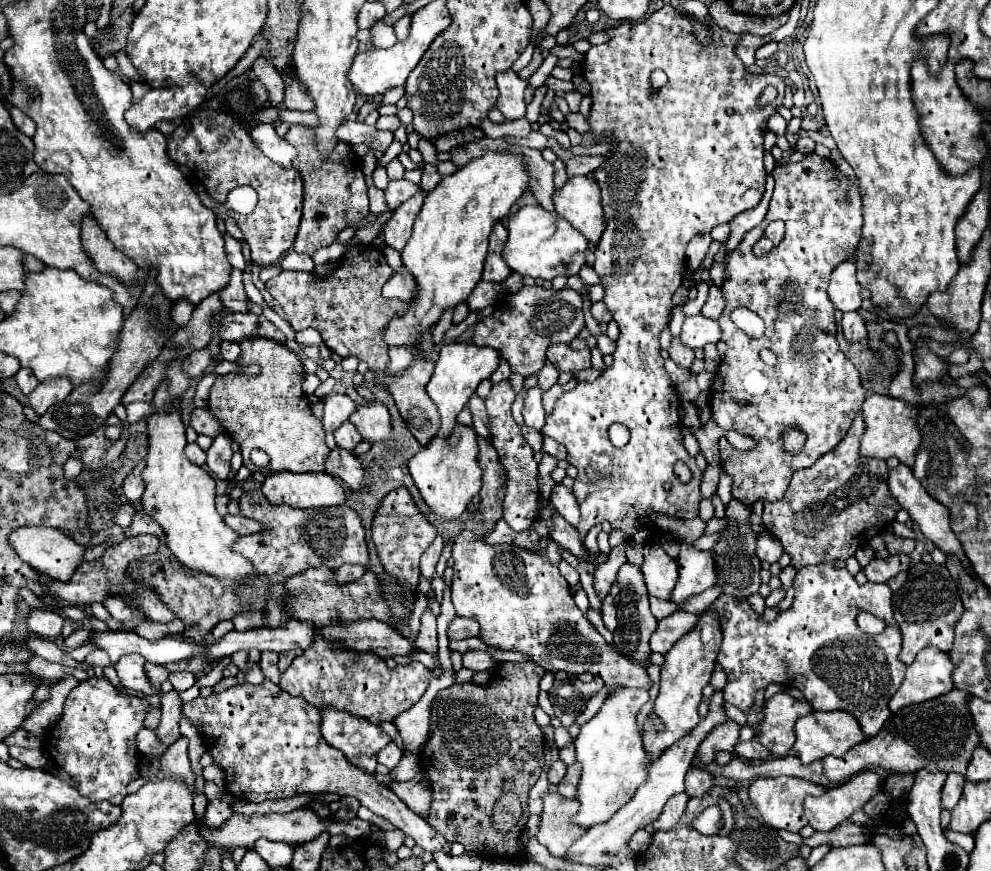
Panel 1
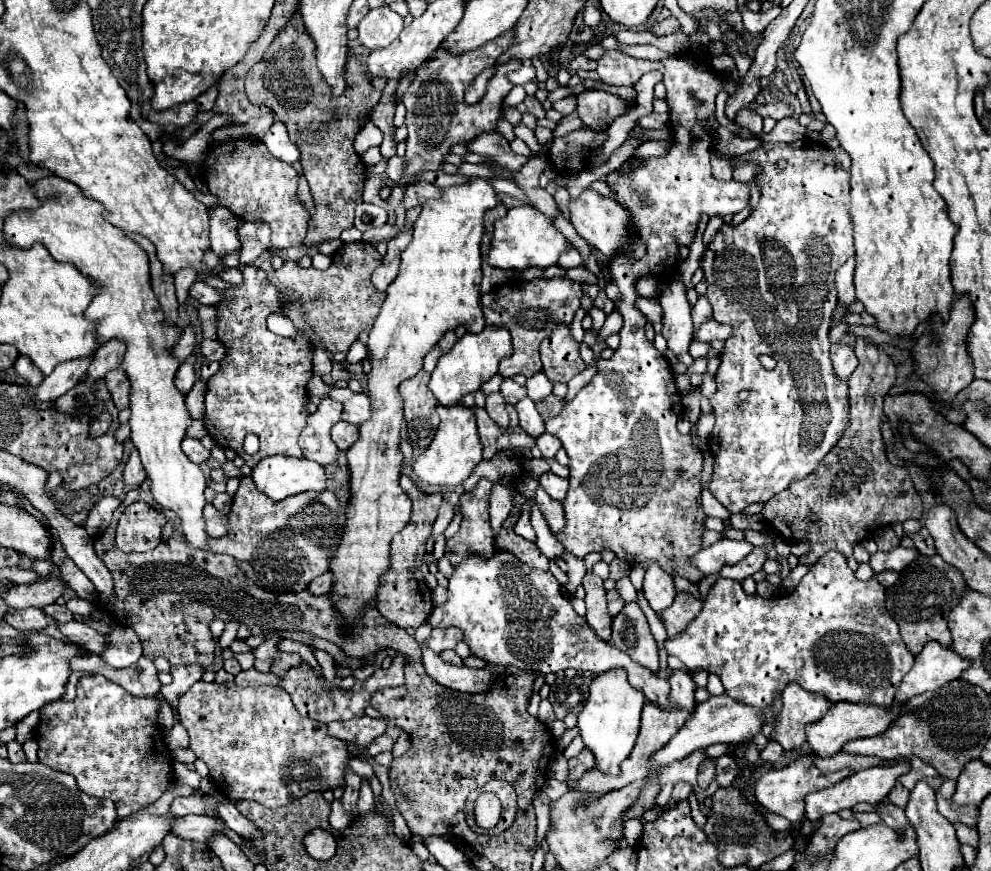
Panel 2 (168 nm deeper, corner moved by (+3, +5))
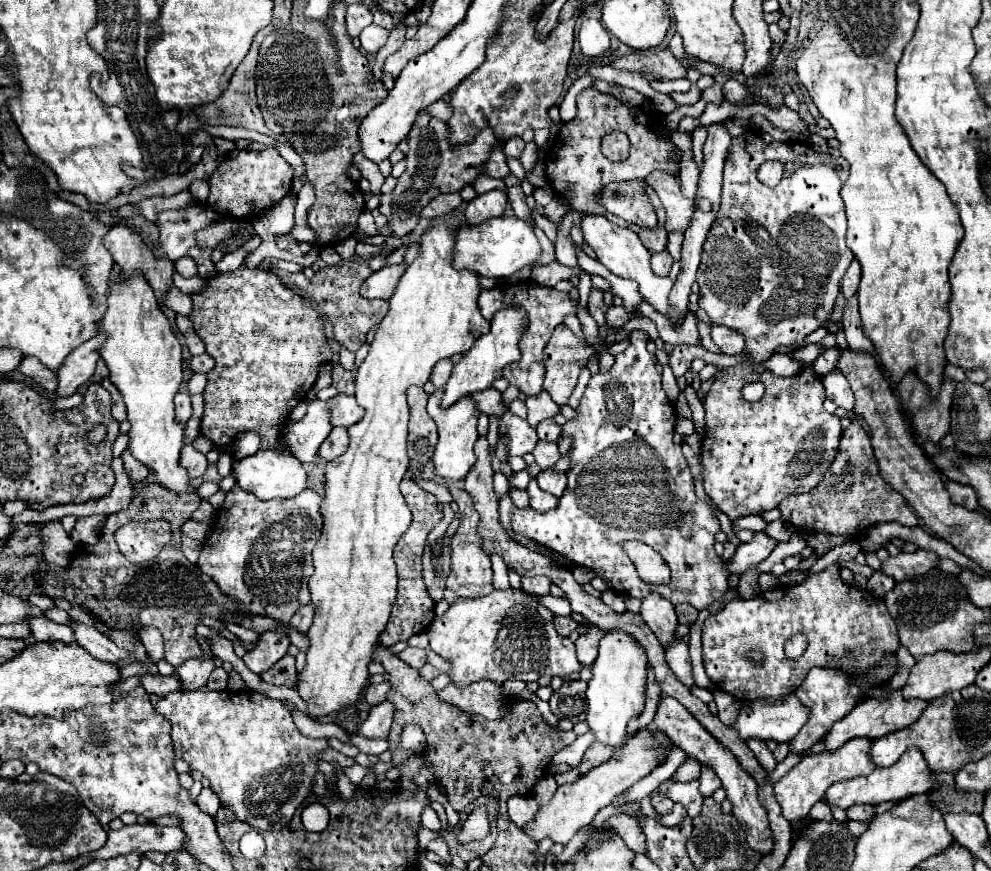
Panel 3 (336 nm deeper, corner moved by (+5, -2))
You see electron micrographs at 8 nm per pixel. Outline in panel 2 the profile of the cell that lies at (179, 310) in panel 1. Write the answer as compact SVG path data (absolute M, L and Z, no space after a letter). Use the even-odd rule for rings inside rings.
M179 269L179 273L175 273L175 289L177 289L179 303L185 303L187 289L191 287L191 283L195 279L197 279L197 271L195 269Z

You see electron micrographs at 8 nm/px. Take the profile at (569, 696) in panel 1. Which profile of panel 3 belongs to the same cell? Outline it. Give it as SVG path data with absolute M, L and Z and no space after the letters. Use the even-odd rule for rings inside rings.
M583 680L563 682L563 686L559 690L555 690L553 696L551 696L551 700L549 700L551 712L557 718L571 720L573 724L583 722L585 714L587 714L585 690L587 690L587 684Z

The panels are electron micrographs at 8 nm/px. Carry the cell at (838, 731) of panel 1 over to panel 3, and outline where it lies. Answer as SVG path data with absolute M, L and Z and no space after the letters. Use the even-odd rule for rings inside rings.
M893 690L887 698L863 698L843 720L837 720L833 724L833 728L827 732L827 736L823 738L825 750L833 752L837 748L841 748L845 742L849 742L851 738L875 740L875 738L881 738L895 730L901 730L901 728L913 724L921 716L925 706L927 706L925 700L903 700L899 690Z

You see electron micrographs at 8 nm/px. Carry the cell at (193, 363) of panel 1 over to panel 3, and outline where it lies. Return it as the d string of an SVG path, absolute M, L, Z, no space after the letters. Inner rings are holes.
M189 392L175 394L175 416L181 422L187 422L191 418L191 394Z

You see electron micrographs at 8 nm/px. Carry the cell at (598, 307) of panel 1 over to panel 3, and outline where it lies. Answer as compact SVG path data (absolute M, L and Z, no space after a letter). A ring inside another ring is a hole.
M605 306L605 320L607 320L607 326L619 328L619 326L623 326L629 318L631 318L631 314L629 314L623 306Z

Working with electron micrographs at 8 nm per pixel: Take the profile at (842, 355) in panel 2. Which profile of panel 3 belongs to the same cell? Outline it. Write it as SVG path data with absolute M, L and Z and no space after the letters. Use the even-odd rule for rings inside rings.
M835 368L823 376L823 386L827 392L827 398L833 400L839 408L845 410L853 410L853 390L849 388L845 376L841 376L841 372L835 372Z

